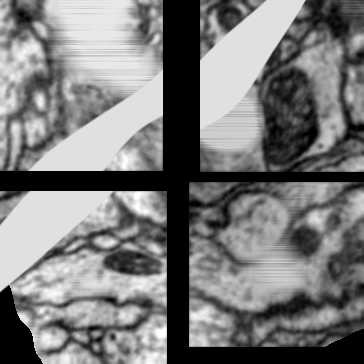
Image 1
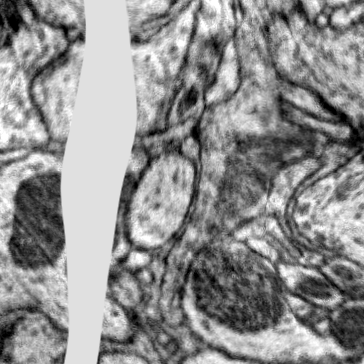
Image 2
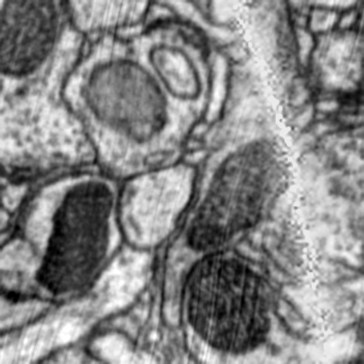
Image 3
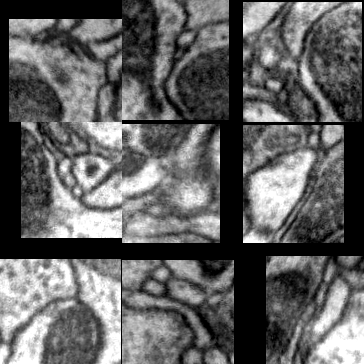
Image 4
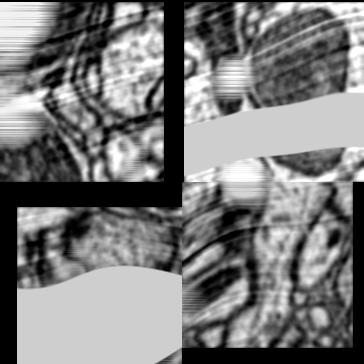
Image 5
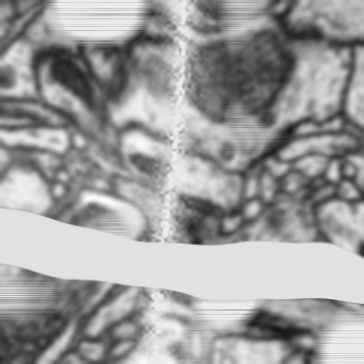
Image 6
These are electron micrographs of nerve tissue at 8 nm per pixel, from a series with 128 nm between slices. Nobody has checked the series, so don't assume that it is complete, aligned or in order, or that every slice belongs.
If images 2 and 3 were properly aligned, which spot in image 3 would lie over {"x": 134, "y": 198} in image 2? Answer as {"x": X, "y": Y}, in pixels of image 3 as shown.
{"x": 112, "y": 205}

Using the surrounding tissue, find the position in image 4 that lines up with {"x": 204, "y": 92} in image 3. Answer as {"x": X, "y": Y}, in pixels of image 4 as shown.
{"x": 88, "y": 98}

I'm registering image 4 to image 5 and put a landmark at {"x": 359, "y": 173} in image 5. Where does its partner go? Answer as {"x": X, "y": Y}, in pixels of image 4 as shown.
{"x": 281, "y": 162}

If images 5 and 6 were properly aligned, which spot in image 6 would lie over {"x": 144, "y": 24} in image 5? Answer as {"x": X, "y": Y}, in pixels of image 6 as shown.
{"x": 190, "y": 355}

